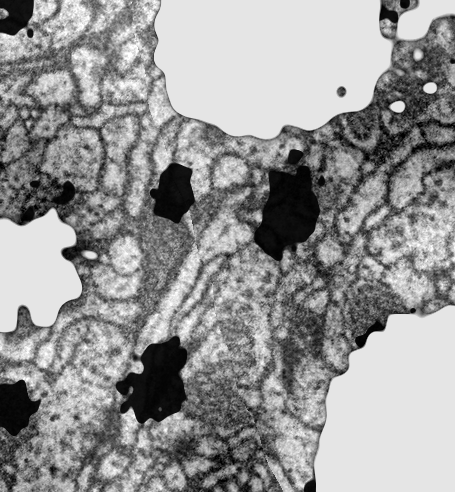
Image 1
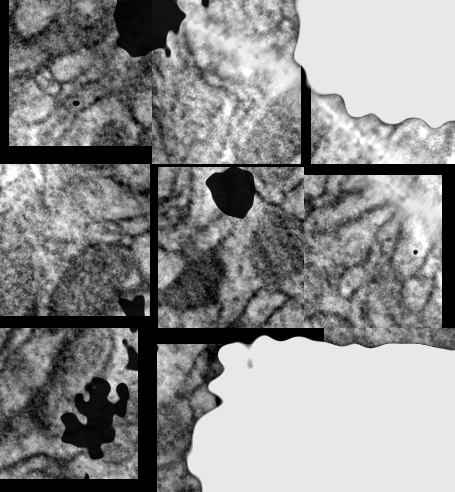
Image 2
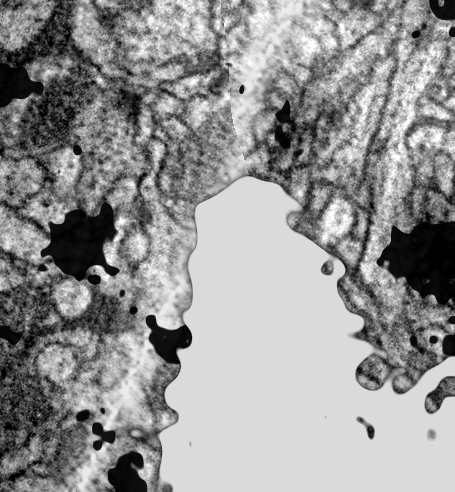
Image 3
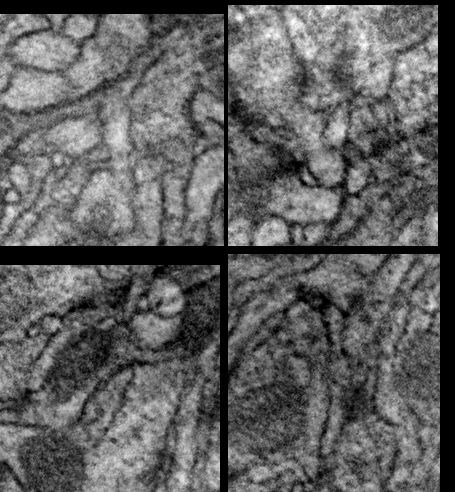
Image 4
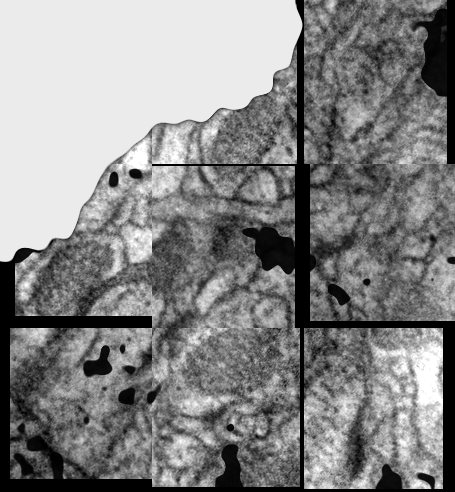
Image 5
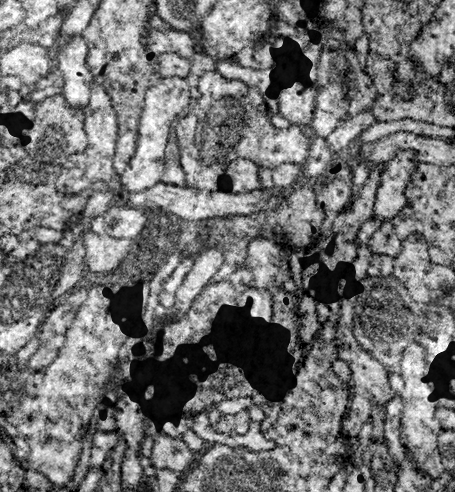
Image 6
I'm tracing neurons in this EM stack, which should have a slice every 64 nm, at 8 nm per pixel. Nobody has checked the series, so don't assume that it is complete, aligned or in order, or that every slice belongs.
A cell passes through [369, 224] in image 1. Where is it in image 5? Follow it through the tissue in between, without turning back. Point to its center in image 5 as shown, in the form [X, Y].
[388, 245]

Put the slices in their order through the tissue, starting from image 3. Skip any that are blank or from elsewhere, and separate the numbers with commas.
3, 2, 5, 6, 4, 1

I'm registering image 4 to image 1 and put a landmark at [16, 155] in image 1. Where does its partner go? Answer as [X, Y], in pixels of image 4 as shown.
[52, 203]

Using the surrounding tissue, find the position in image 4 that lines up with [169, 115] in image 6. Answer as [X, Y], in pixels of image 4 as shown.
[213, 186]

